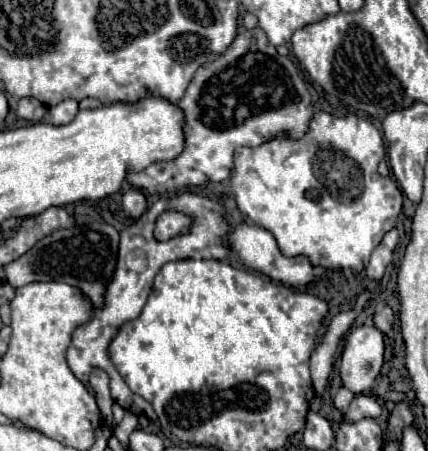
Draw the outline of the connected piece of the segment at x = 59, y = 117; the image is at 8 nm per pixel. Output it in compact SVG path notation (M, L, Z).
M65 99L59 105L49 107L45 113L45 121L51 125L67 125L67 123L71 123L71 119L75 119L75 115L79 111L77 105L79 103L75 99Z

